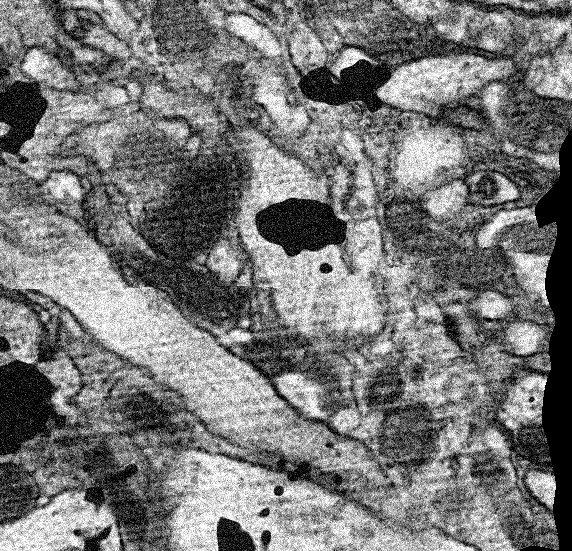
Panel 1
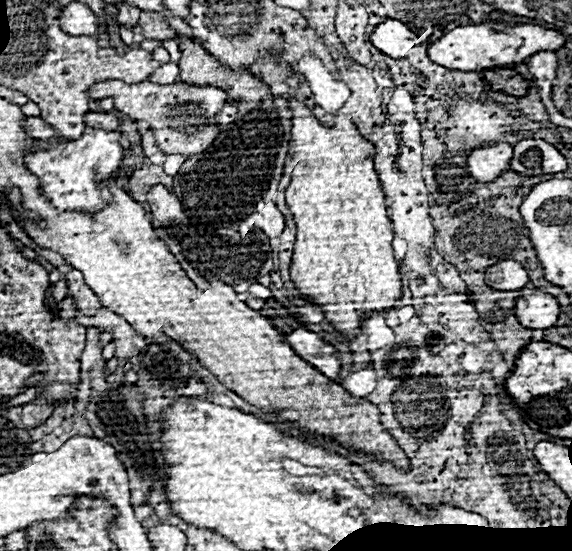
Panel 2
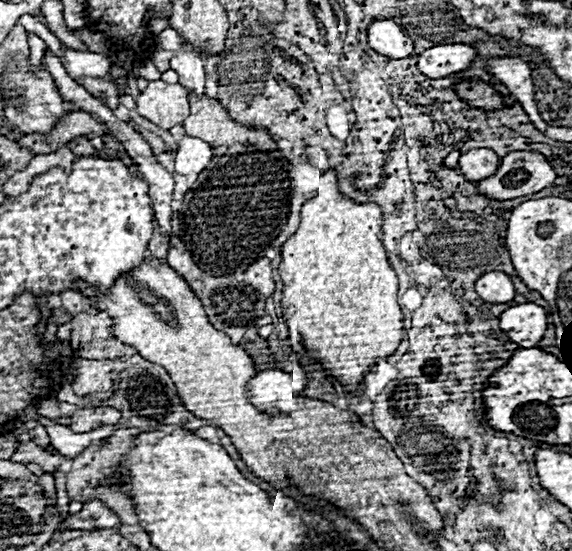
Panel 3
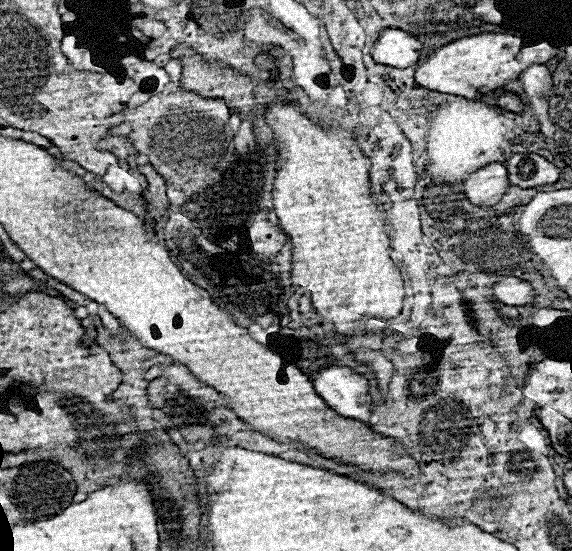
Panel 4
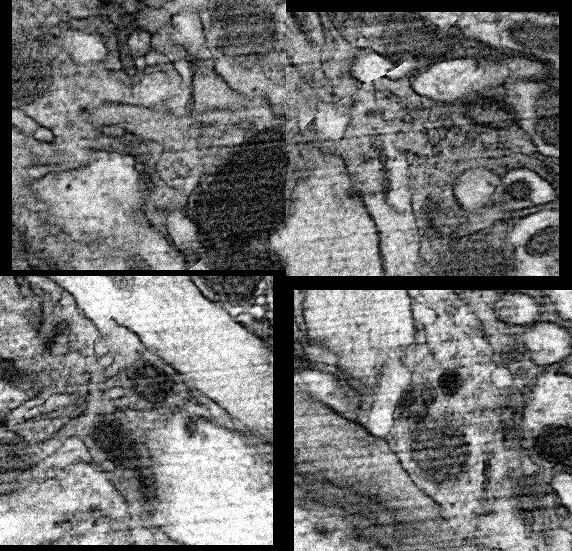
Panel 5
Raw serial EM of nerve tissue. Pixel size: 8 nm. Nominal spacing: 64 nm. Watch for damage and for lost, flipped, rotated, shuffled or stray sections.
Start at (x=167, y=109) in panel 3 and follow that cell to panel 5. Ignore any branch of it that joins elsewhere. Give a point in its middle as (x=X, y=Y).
(x=26, y=67)

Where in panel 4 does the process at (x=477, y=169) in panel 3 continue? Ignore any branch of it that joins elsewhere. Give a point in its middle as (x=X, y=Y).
(x=487, y=188)

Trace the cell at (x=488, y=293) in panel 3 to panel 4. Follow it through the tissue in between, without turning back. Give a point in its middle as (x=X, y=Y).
(x=514, y=291)

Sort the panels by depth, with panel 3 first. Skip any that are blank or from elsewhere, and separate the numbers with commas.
3, 5, 2, 1, 4

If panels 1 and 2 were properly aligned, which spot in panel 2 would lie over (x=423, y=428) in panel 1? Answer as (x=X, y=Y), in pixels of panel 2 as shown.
(x=437, y=395)

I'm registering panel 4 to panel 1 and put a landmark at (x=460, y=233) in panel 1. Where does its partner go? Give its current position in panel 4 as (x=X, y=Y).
(x=498, y=215)

